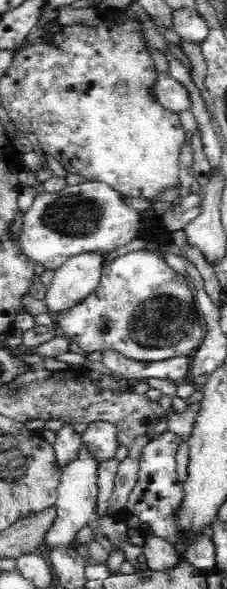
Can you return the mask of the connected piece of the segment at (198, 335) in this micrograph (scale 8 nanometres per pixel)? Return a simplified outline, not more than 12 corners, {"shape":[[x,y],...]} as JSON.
{"shape":[[161,250],[51,315],[90,357],[191,356],[206,331]]}

